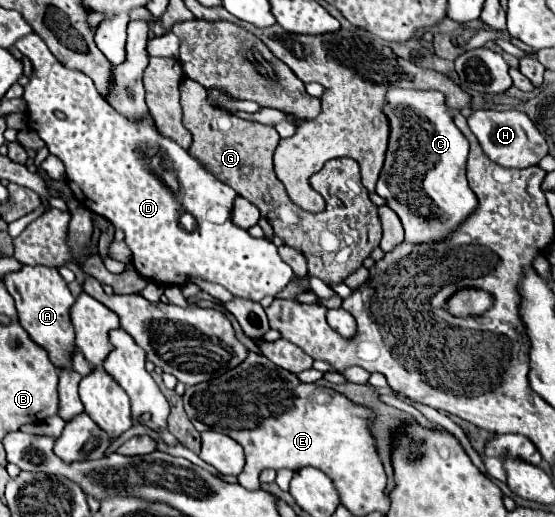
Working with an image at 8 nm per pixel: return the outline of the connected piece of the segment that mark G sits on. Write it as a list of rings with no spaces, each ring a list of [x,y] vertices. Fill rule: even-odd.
[[[188,77],[180,83],[180,105],[184,111],[184,127],[194,135],[194,143],[188,153],[216,179],[226,181],[238,195],[254,203],[260,209],[260,215],[270,221],[274,233],[288,247],[298,249],[308,259],[308,275],[296,277],[278,297],[296,299],[300,293],[310,289],[312,277],[322,279],[326,285],[344,283],[354,269],[362,267],[362,261],[380,243],[382,225],[378,219],[378,207],[370,201],[368,191],[360,183],[360,165],[354,159],[330,159],[318,173],[312,175],[310,185],[324,197],[326,209],[322,213],[306,213],[288,199],[286,187],[274,173],[272,155],[278,145],[278,131],[274,127],[246,121],[224,109],[208,105],[206,89]],[[324,231],[332,231],[338,237],[340,243],[336,249],[322,247],[320,235]]]

